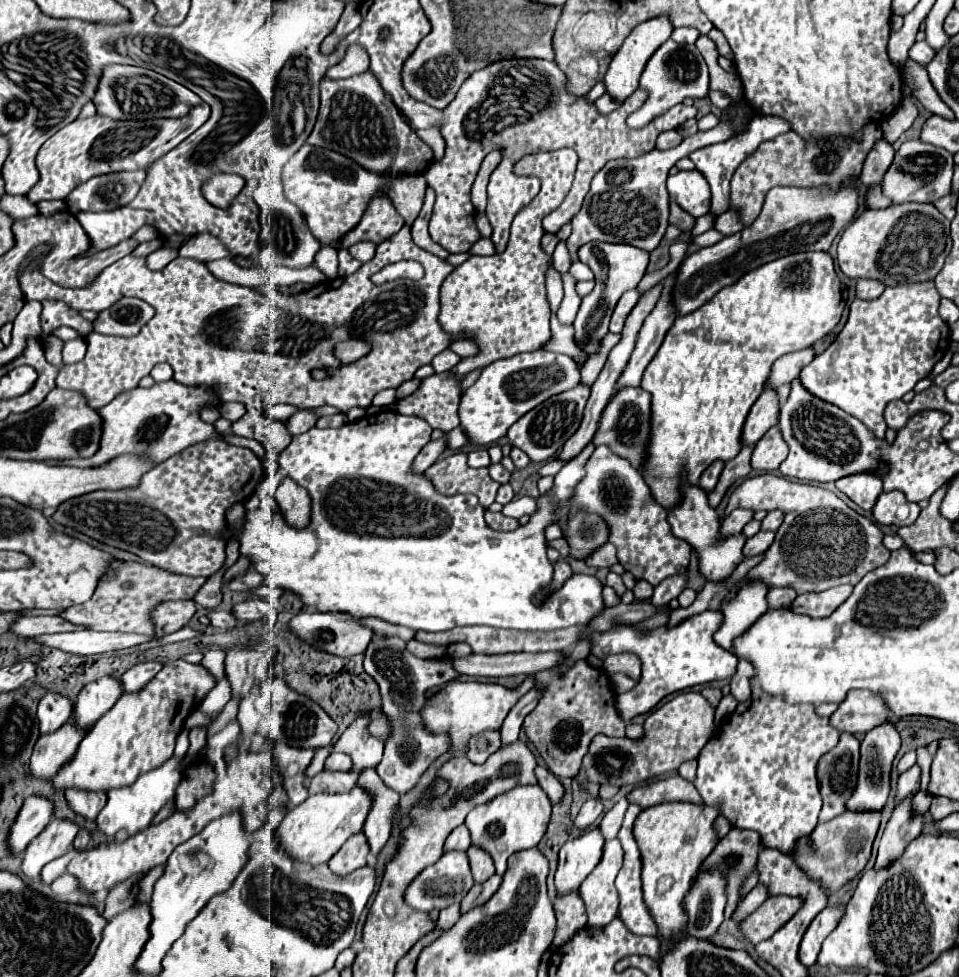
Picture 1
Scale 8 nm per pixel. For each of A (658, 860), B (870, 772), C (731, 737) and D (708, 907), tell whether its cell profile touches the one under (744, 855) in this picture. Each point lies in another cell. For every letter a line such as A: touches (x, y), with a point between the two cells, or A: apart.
A: touches (709, 853)
B: apart
C: touches (753, 830)
D: touches (726, 886)

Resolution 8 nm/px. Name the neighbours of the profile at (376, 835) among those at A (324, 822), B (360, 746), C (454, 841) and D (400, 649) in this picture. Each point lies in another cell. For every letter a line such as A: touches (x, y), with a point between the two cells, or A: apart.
A: touches (371, 805)
B: touches (366, 768)
C: apart
D: touches (385, 784)

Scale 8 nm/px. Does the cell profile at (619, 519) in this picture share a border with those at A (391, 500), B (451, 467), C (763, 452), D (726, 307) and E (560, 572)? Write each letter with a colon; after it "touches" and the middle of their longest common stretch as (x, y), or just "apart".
A: touches (580, 478)
B: apart
C: apart
D: touches (651, 493)
E: apart

